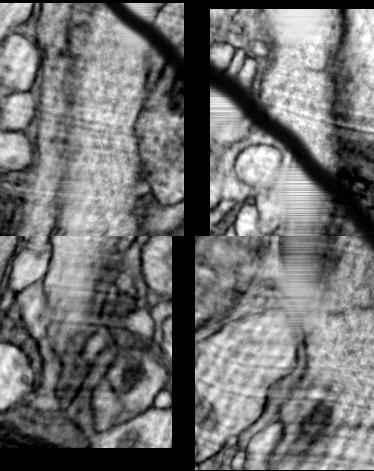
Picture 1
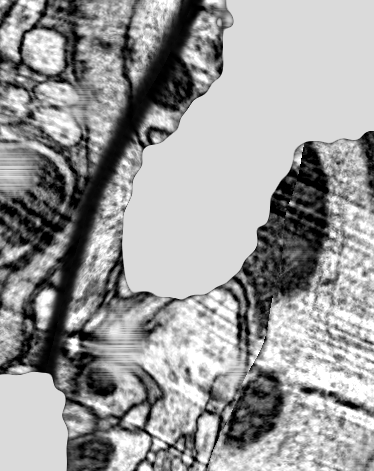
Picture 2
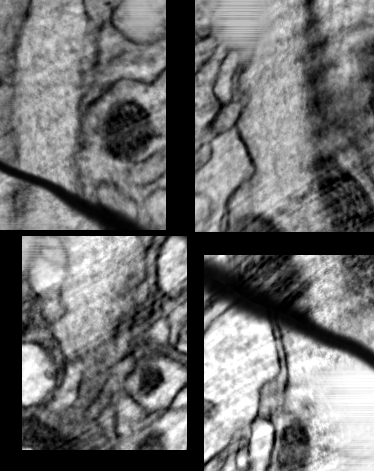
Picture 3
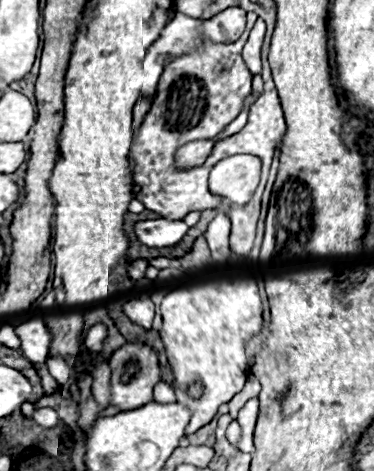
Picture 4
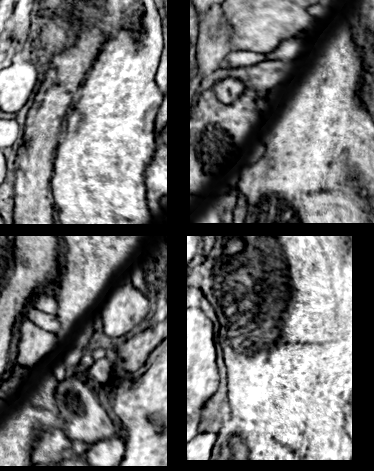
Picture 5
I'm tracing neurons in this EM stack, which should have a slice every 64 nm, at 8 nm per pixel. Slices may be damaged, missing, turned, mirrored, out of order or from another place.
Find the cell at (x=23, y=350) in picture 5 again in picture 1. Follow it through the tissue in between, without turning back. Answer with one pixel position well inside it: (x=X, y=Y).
(x=31, y=267)

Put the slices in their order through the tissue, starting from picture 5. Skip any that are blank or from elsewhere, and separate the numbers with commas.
5, 2, 3, 1, 4

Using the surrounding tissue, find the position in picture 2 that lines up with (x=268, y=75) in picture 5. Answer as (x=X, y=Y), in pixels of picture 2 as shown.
(x=218, y=3)

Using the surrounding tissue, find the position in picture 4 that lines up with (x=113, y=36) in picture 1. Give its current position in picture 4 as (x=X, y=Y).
(x=105, y=87)

